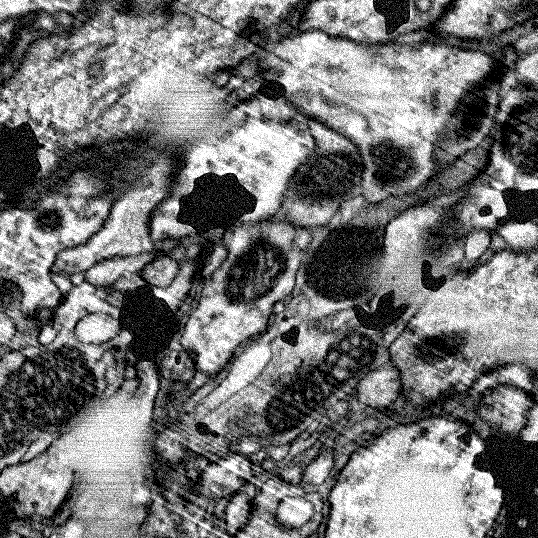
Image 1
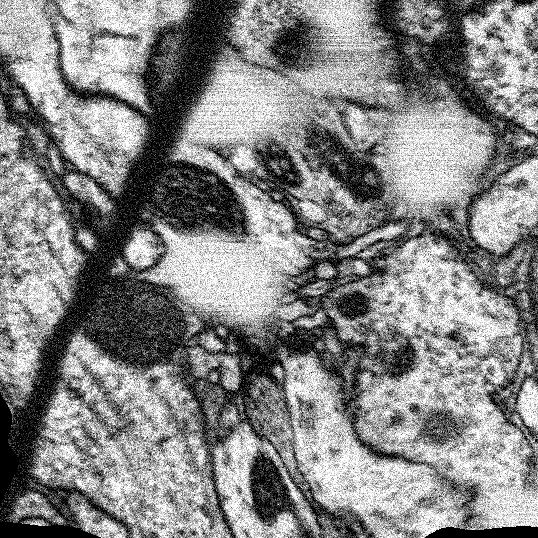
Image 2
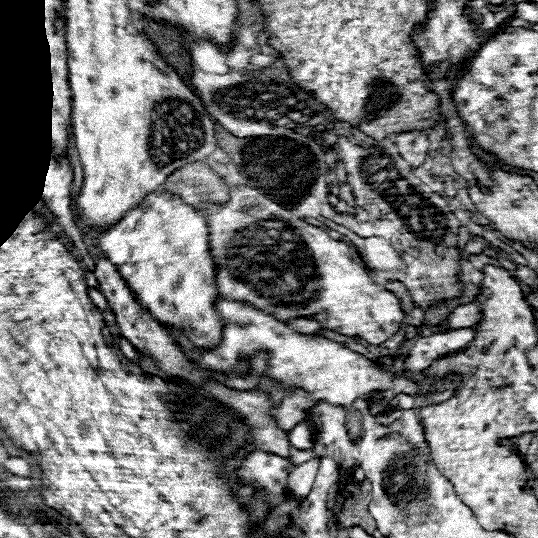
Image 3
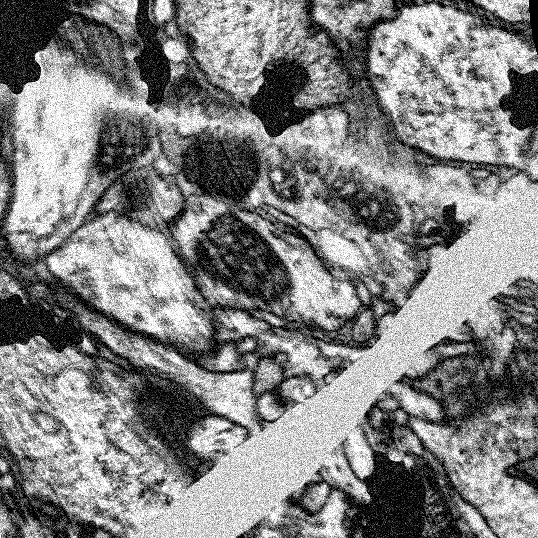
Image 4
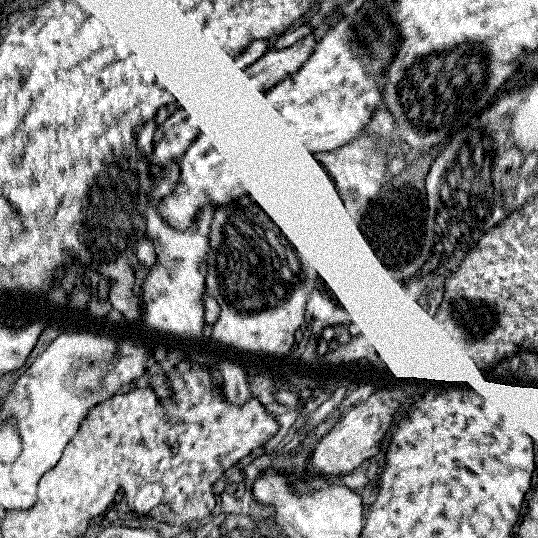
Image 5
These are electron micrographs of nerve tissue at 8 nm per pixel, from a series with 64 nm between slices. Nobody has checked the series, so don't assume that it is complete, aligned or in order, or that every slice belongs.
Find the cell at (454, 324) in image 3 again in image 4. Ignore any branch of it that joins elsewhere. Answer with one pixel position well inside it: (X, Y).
(462, 332)

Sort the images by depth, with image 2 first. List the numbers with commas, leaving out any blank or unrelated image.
2, 5, 3, 4, 1

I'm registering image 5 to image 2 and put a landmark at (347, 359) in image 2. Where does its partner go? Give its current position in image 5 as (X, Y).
(143, 380)

